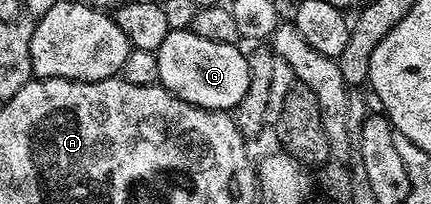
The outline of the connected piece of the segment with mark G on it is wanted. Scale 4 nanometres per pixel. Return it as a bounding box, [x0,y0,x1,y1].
[156,29,250,111]

